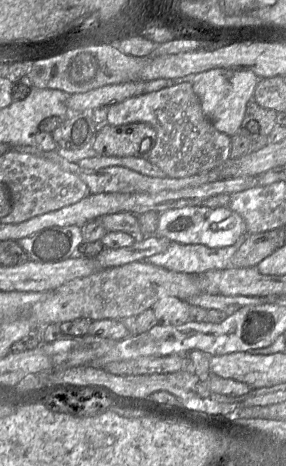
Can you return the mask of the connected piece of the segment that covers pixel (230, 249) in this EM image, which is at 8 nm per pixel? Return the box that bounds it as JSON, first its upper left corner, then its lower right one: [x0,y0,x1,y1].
[144,238,244,275]

